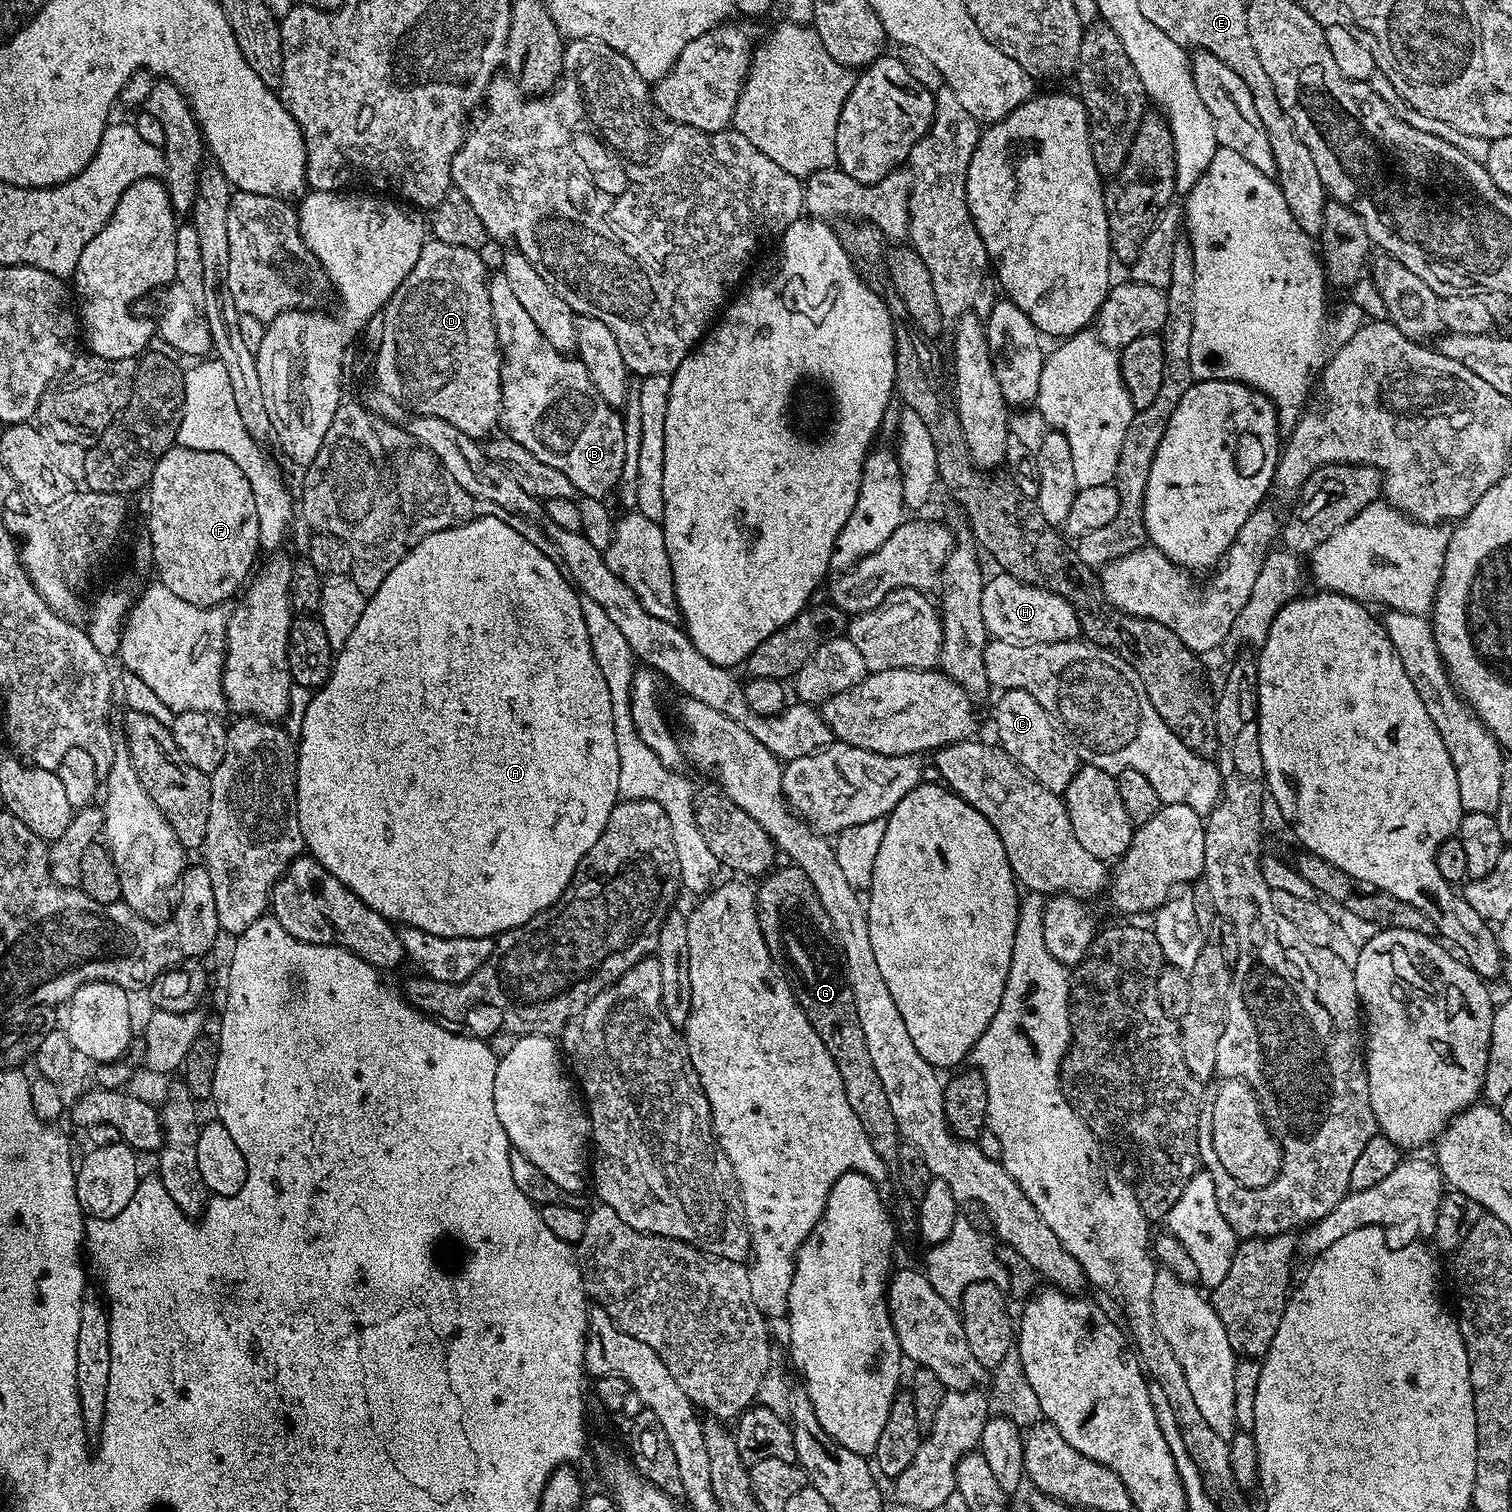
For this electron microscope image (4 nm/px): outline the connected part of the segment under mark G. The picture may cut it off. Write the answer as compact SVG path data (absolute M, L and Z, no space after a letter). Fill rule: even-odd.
M795 866L788 867L780 869L777 867L769 871L759 881L760 888L758 884L755 889L756 913L764 941L772 959L783 972L788 987L796 995L798 1006L806 1014L810 1026L814 1026L818 1038L822 1038L822 1046L826 1046L830 1058L834 1058L834 1066L838 1066L838 1074L846 1090L846 1102L852 1104L858 1122L862 1122L862 1130L866 1130L874 1146L874 1154L878 1154L878 1158L882 1158L882 1162L890 1170L899 1169L902 1137L898 1130L898 1122L894 1122L894 1110L890 1110L890 1102L886 1099L882 1078L878 1078L878 1070L874 1070L870 1050L866 1047L866 1038L862 1038L862 1022L858 1022L858 1010L854 1007L854 990L850 990L846 958L842 954L838 934L834 934L834 922L830 922L830 914L826 914L826 909L822 906L822 898L818 898L818 890L814 890L814 882L806 878L802 869Z

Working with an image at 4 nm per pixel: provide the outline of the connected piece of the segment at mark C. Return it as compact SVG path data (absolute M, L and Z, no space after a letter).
M1003 689L996 700L996 736L999 747L1003 748L1006 754L1015 764L1019 764L1029 776L1035 778L1046 790L1062 794L1070 786L1078 767L1078 757L1075 747L1070 746L1067 735L1058 727L1057 721L1042 706L1038 706L1038 701L1034 694L1026 694L1026 690Z

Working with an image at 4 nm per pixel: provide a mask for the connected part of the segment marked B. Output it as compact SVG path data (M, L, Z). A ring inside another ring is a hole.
M492 274L488 277L490 290L490 310L494 318L494 326L500 343L502 363L500 381L502 382L502 406L500 407L500 423L503 435L509 436L518 446L526 446L538 462L546 462L546 466L554 466L554 470L562 470L570 482L574 482L580 496L607 497L607 492L617 487L622 474L622 462L626 458L626 450L630 440L624 433L624 420L621 413L608 405L594 390L594 382L590 382L590 374L586 366L578 358L559 352L546 338L542 338L542 330L534 326L530 314L522 310L518 298L510 290L510 282L506 282L503 274Z

